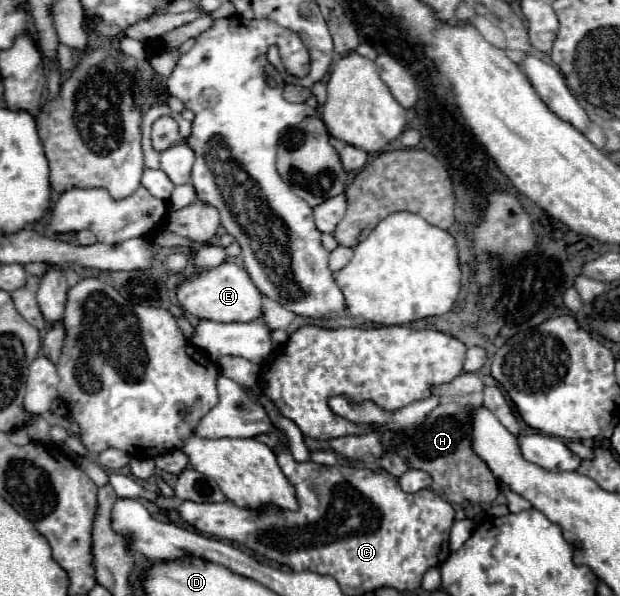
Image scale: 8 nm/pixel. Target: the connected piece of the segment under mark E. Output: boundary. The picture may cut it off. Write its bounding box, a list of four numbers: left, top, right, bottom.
[178,262,262,322]

